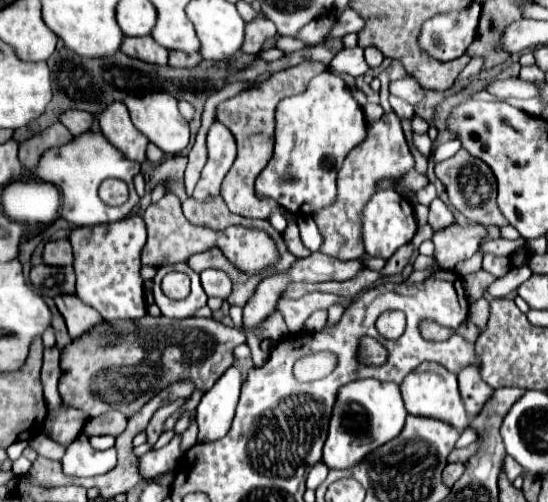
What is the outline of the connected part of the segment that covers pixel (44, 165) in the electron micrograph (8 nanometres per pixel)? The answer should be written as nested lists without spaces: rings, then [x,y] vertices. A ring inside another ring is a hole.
[[[87,130],[79,136],[75,136],[69,144],[49,148],[49,152],[43,152],[39,158],[39,164],[35,168],[35,176],[43,182],[53,184],[55,188],[61,190],[63,204],[61,204],[61,218],[75,224],[75,226],[95,226],[103,222],[117,222],[123,220],[133,212],[133,208],[139,202],[139,196],[133,188],[133,176],[141,170],[141,164],[135,160],[125,158],[101,132]],[[105,178],[119,178],[129,186],[129,200],[121,206],[107,206],[99,200],[97,188]]]

